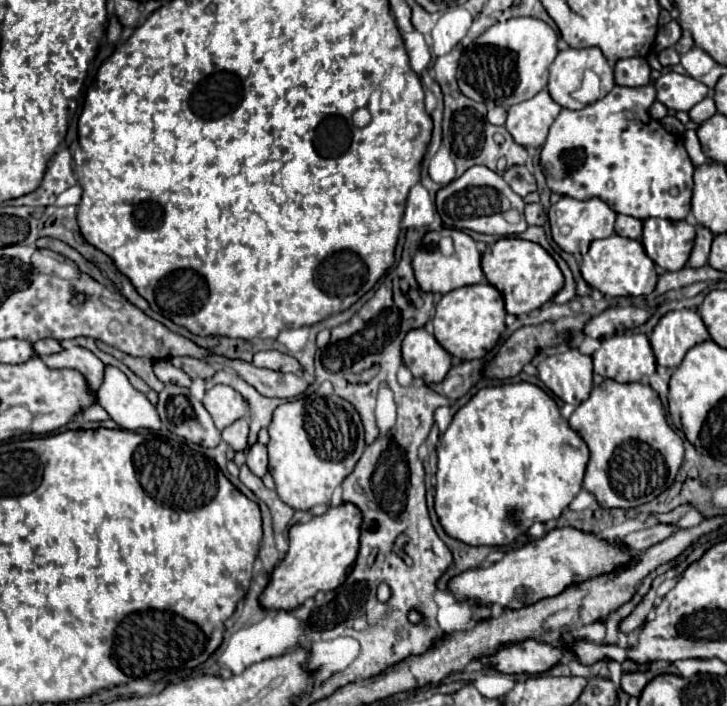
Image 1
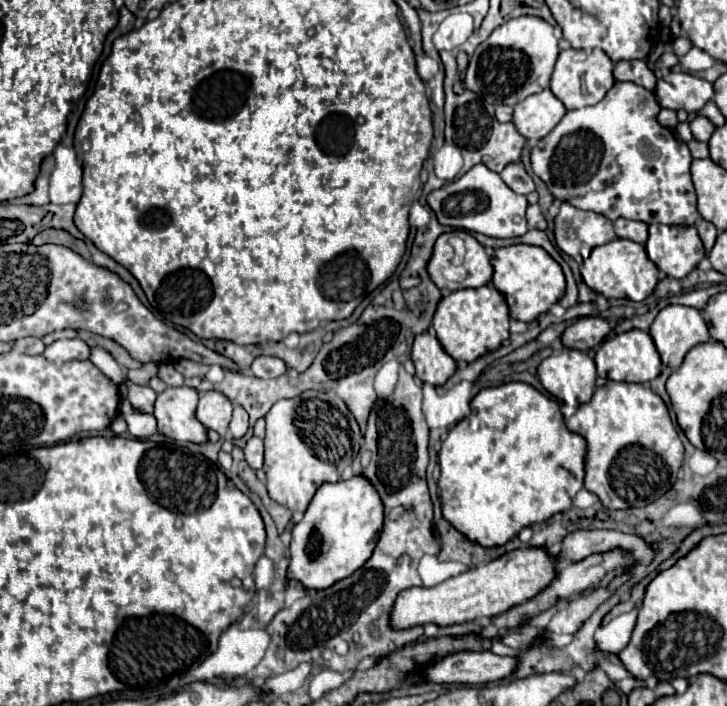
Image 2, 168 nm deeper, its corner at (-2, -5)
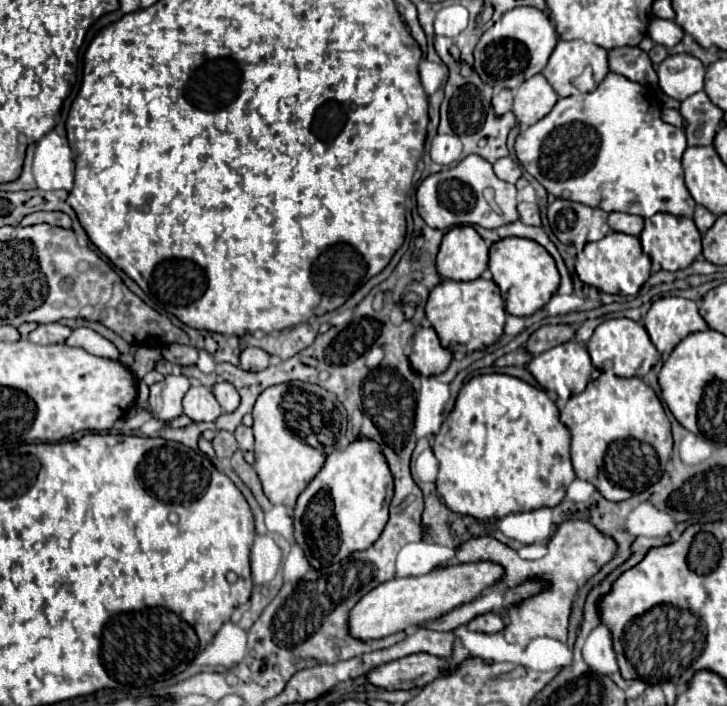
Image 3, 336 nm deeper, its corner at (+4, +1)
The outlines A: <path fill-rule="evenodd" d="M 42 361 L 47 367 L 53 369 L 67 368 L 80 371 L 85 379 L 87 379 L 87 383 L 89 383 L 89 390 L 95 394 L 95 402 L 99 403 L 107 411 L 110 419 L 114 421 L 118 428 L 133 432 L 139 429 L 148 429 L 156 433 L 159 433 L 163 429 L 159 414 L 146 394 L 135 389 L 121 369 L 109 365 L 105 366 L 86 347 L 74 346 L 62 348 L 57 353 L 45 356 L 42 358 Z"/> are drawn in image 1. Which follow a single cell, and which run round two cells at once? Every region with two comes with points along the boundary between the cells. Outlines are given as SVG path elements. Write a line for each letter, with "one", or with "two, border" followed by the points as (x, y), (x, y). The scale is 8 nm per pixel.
A: two, border (105, 366), (102, 381), (96, 389), (95, 395)

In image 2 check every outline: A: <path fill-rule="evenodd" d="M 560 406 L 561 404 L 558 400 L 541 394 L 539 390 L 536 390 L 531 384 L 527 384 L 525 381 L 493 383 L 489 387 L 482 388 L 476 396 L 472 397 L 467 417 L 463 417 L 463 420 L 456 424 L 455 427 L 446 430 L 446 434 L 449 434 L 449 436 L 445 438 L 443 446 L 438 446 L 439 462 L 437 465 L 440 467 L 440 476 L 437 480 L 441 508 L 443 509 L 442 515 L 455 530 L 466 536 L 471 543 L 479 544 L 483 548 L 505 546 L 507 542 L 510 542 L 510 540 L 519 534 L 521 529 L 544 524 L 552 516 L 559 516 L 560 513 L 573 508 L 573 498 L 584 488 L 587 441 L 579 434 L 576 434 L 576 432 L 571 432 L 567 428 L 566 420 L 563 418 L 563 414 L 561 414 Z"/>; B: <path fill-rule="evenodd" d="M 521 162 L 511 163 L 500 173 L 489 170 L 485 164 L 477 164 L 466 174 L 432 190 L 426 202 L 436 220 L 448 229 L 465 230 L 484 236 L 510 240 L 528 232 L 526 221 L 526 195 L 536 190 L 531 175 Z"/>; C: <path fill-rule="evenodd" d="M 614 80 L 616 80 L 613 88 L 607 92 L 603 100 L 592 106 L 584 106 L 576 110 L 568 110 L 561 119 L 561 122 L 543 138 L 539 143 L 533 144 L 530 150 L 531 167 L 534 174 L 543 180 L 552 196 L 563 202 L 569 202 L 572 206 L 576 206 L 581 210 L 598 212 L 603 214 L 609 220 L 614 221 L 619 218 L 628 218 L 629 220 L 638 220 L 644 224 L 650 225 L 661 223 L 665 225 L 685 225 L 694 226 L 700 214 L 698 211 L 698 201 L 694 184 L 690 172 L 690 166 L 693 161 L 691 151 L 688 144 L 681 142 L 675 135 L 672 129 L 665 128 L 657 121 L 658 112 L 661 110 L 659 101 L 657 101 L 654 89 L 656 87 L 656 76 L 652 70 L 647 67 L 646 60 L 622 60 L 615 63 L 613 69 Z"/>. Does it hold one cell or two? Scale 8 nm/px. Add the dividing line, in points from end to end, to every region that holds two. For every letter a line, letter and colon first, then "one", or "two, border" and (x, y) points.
A: one
B: two, border (499, 173), (498, 175), (514, 191), (525, 196)
C: two, border (616, 82), (630, 81), (653, 91)

